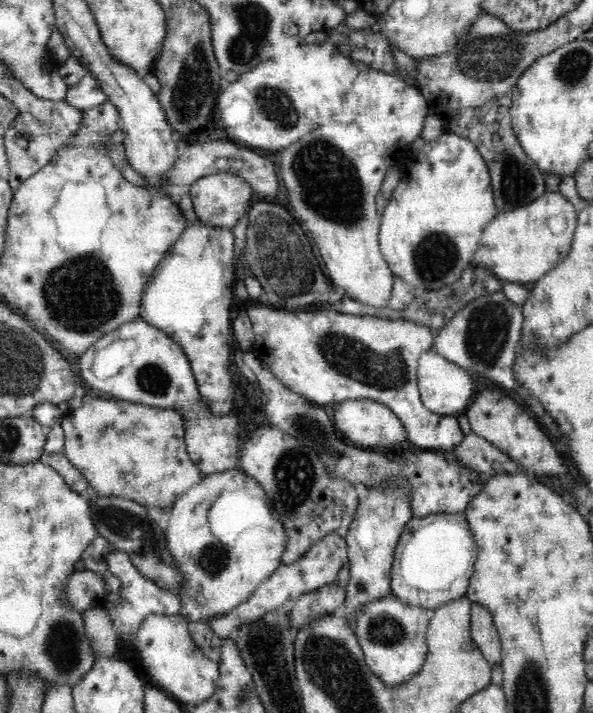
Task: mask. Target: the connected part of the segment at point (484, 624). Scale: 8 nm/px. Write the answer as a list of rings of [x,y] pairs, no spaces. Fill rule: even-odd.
[[[476,602],[471,604],[471,637],[491,665],[500,664],[501,638],[492,613]]]

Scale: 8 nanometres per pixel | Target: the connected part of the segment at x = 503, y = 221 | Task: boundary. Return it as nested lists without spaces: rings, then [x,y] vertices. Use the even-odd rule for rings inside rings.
[[[544,191],[527,205],[511,209],[510,212],[497,212],[487,225],[486,232],[482,233],[472,264],[476,262],[478,266],[484,266],[502,282],[518,284],[536,282],[556,268],[570,253],[577,226],[577,214],[577,207],[574,207],[560,191]]]

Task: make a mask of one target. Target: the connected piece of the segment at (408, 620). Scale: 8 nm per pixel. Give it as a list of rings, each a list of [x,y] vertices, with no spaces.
[[[393,594],[361,608],[353,631],[361,644],[366,664],[386,686],[394,687],[420,672],[428,654],[427,630],[430,621],[430,610],[406,604]]]

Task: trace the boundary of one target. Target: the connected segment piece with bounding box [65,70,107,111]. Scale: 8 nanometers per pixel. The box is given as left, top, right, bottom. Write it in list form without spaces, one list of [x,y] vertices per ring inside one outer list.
[[[87,70],[81,78],[81,81],[67,88],[65,99],[74,108],[86,111],[102,104],[107,98],[106,93],[102,91],[102,87],[98,86],[98,81]]]

